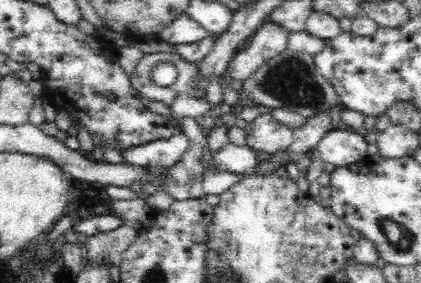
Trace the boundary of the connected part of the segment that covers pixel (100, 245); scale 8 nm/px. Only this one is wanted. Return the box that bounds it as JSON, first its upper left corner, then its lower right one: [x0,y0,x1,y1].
[83,224,137,267]

